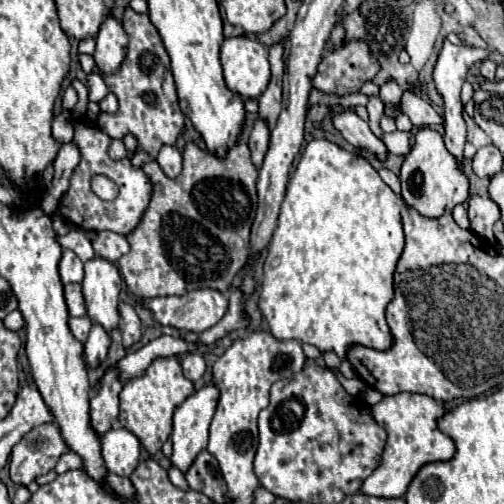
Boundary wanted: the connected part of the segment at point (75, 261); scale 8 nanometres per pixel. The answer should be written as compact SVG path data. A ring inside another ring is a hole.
M64 249L64 253L62 253L60 277L62 277L62 283L82 283L82 279L84 279L82 261L70 249Z

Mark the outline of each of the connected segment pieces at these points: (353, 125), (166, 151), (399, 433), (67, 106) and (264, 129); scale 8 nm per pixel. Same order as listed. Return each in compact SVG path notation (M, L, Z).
M334 111L332 115L332 123L334 127L342 133L342 137L360 149L368 149L372 151L378 159L386 159L386 145L370 131L368 123L364 119L360 119L354 111Z
M164 145L156 157L168 177L176 177L182 171L182 153L174 145Z
M396 393L372 405L372 417L386 431L388 439L382 453L382 463L362 483L360 493L372 495L372 497L384 497L384 499L404 497L412 477L418 473L422 465L430 461L452 459L456 447L454 447L454 441L438 429L436 421L440 415L444 415L442 403L438 403L428 395L418 395L418 393Z
M72 85L66 87L66 91L62 95L62 111L72 111L74 105L76 105L76 101L78 101L78 95L76 95L74 87Z
M258 117L256 123L254 123L254 127L252 127L250 139L248 139L248 145L250 145L250 151L252 151L252 163L256 167L260 167L262 161L264 161L264 155L268 151L268 139L270 139L268 123Z

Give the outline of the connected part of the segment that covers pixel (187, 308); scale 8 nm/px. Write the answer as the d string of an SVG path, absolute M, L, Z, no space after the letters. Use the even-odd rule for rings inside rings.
M196 289L180 297L154 297L142 301L142 307L150 311L160 325L202 333L224 317L228 299L214 289Z

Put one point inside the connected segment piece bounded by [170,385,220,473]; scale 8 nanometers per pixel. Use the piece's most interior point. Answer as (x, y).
(192, 419)

